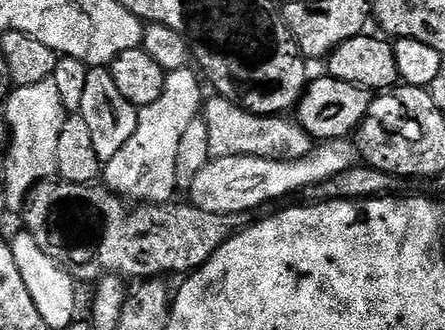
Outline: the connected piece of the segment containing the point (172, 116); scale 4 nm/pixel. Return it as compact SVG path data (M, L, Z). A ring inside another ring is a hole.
M192 67L166 75L163 95L156 102L151 102L151 106L138 111L135 134L127 138L127 146L123 146L115 158L104 161L105 187L122 198L143 204L167 204L174 199L173 192L178 191L175 154L179 154L183 130L187 130L187 125L202 115L201 84L202 77Z

